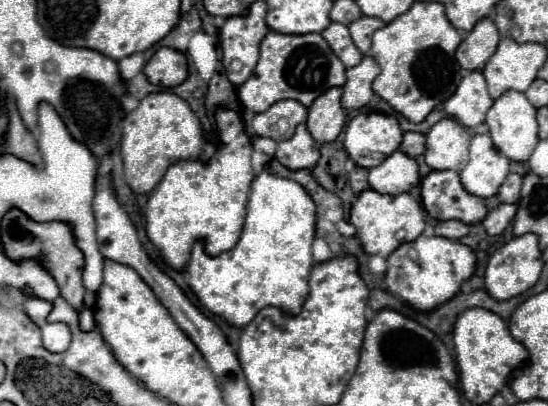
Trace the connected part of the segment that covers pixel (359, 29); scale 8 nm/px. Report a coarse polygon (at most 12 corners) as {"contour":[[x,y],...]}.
{"contour":[[361,16],[349,26],[355,46],[367,54],[383,20]]}

